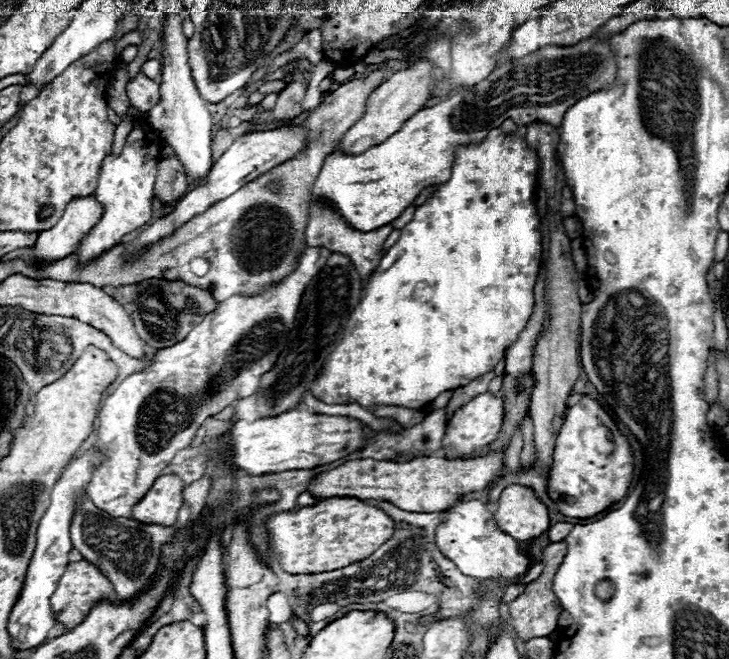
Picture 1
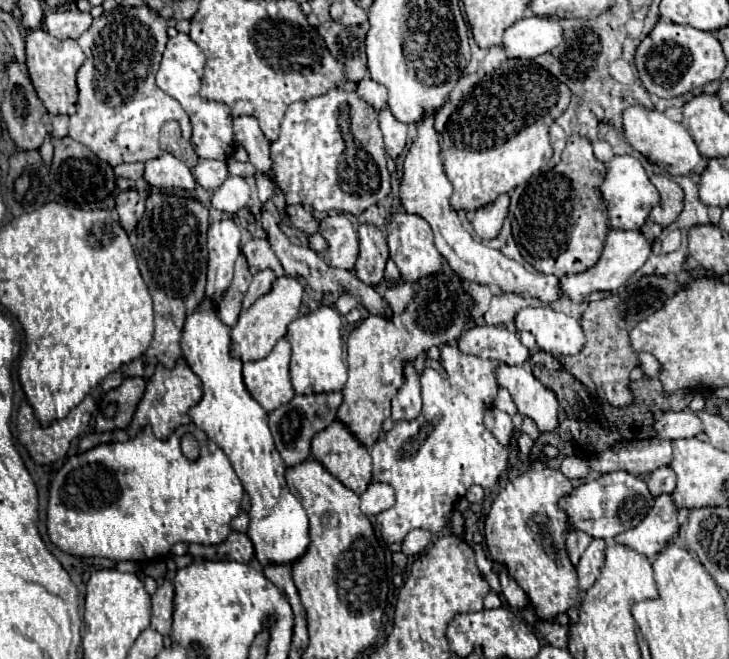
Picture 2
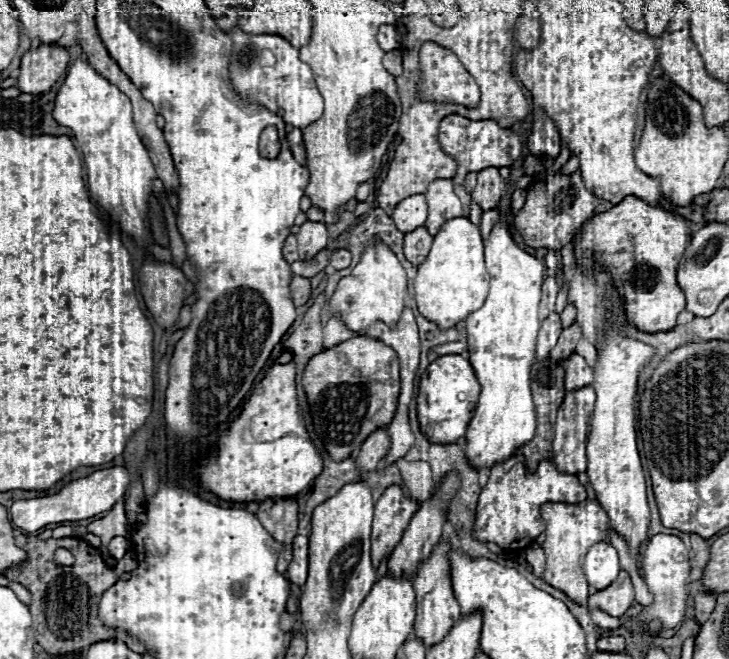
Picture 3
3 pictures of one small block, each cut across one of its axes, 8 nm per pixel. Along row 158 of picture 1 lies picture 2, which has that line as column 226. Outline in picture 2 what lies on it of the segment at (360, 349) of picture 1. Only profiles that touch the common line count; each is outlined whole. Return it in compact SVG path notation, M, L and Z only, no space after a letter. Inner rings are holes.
M194 424L180 426L166 440L158 440L150 426L126 442L98 444L92 450L76 454L64 462L50 484L48 502L48 536L54 546L74 556L98 556L114 562L132 560L144 562L170 555L176 542L220 544L232 532L230 522L240 512L244 488L228 460L228 456ZM192 432L200 444L200 456L188 460L180 452L180 438Z

